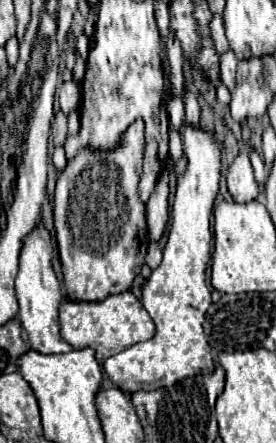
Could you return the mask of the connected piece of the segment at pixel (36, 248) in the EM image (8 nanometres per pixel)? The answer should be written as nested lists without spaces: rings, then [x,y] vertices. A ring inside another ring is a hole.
[[[42,221],[34,225],[34,229],[24,237],[24,245],[20,249],[20,271],[16,277],[16,297],[20,303],[18,317],[26,331],[28,343],[32,349],[40,353],[68,353],[72,345],[68,345],[58,331],[58,307],[62,301],[62,281],[56,275],[54,267],[54,251],[50,243],[50,233],[44,229]]]

